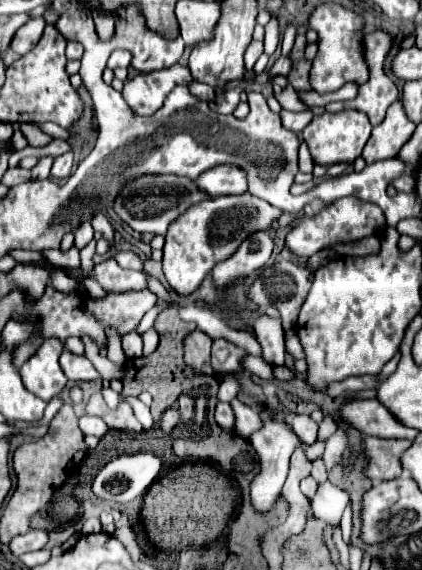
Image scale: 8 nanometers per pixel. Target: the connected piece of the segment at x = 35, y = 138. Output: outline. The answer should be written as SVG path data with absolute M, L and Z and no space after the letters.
M25 123L21 125L21 131L25 133L25 137L27 137L27 141L29 141L31 147L45 147L45 145L49 145L53 141L49 135L45 135L43 131L39 131L37 127L25 125Z

